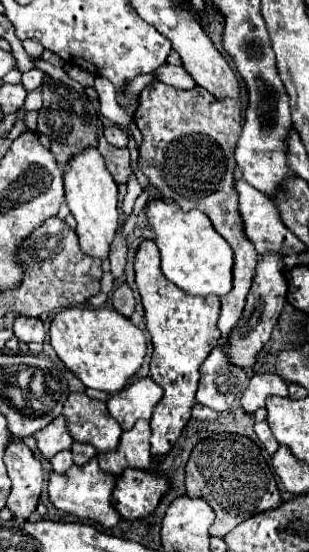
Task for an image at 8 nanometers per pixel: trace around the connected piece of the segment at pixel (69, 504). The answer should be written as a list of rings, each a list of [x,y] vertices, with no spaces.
[[[92,457],[84,465],[72,465],[68,473],[62,473],[62,475],[52,473],[48,479],[48,495],[56,509],[72,513],[80,519],[92,519],[104,527],[116,527],[122,517],[116,513],[116,509],[112,509],[110,497],[112,497],[114,485],[116,485],[116,477],[110,473],[104,473],[98,467],[98,457]]]

